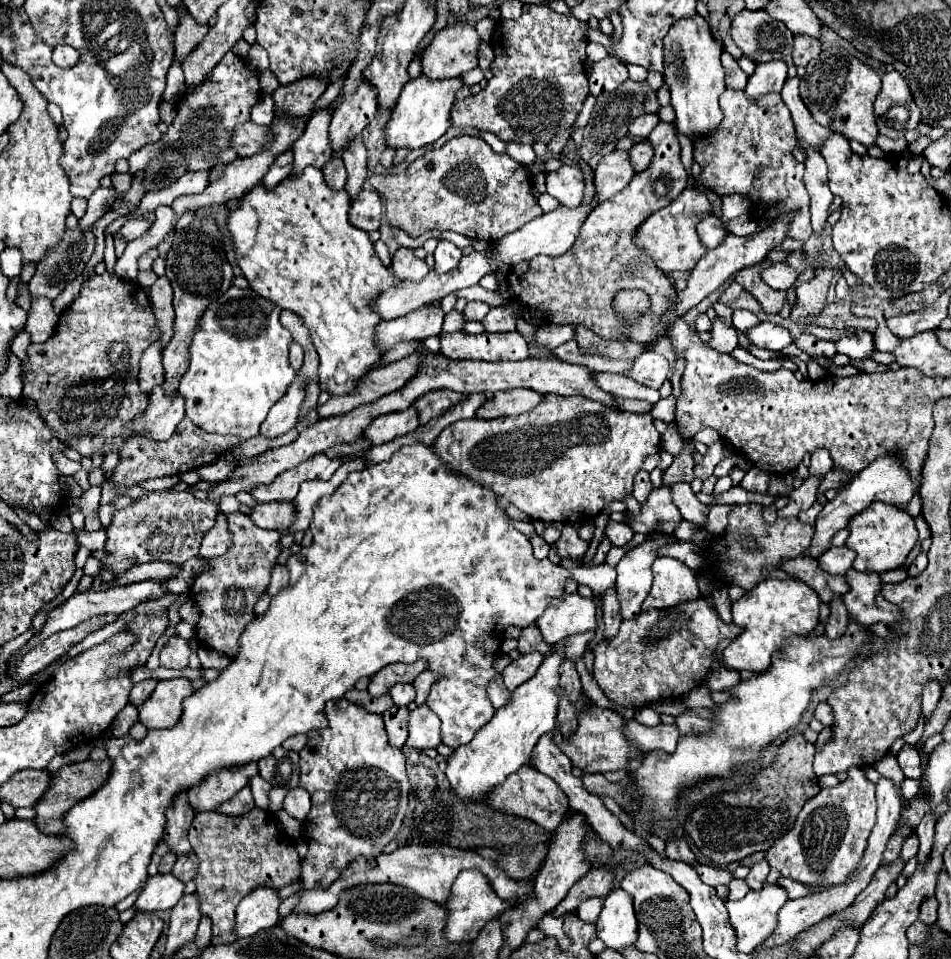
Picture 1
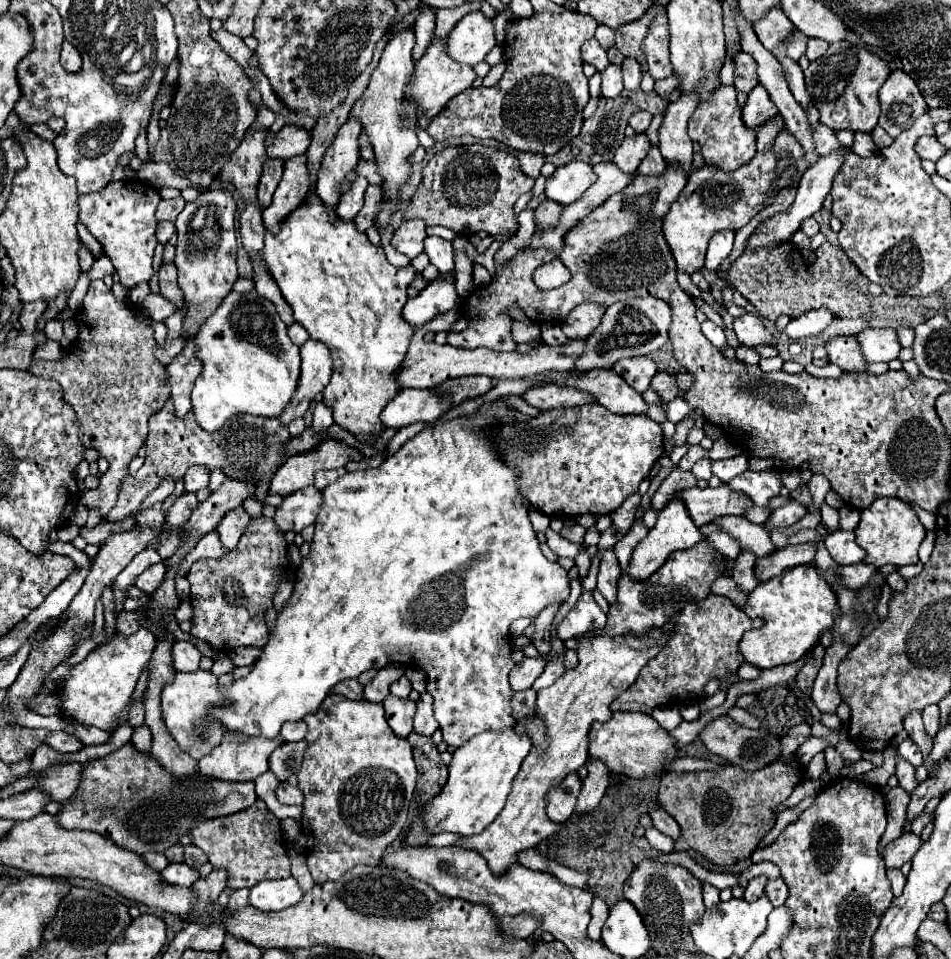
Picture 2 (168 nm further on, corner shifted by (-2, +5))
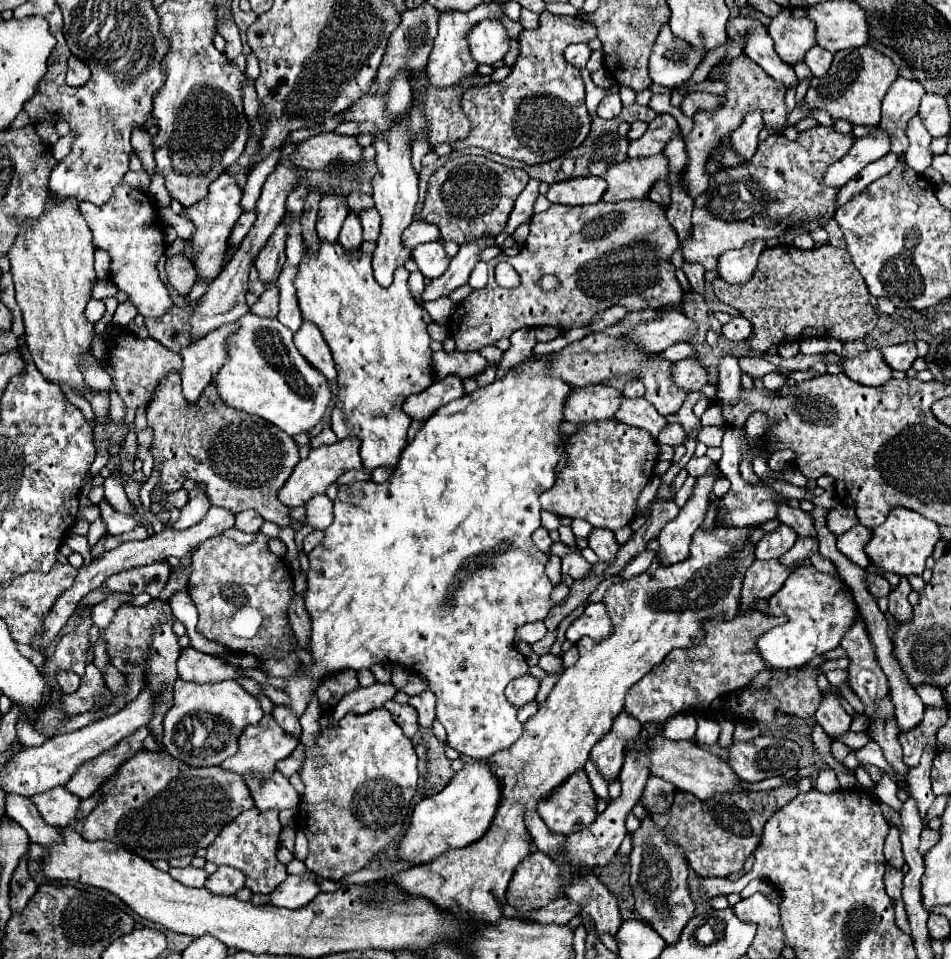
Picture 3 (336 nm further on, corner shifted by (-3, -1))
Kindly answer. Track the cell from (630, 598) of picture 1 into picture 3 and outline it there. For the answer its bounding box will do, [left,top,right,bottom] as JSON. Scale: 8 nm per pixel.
[658,469,718,565]

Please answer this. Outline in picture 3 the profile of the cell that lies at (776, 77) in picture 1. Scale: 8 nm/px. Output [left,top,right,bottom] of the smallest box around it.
[730,111,764,161]

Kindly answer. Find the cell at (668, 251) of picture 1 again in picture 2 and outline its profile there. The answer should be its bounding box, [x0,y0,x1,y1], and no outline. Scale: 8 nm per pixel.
[663,149,777,275]

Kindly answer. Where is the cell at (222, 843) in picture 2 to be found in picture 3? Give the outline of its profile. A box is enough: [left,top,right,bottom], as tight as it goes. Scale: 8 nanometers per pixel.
[206,807,288,893]

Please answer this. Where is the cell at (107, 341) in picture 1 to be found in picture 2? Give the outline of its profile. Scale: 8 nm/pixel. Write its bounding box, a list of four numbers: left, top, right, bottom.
[27,285,169,519]

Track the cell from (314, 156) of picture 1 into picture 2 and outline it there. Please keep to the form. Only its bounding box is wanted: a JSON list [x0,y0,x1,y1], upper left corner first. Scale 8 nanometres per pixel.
[263,155,315,231]

